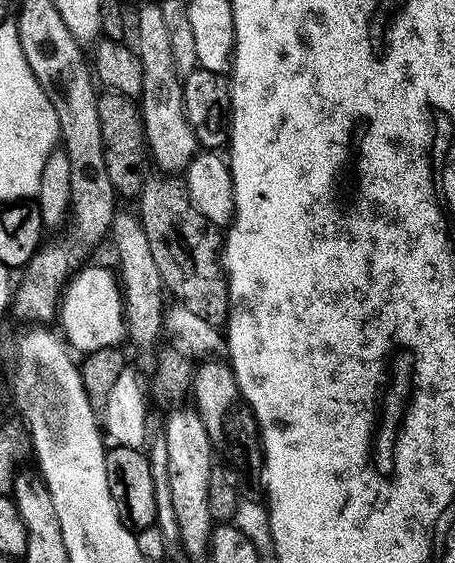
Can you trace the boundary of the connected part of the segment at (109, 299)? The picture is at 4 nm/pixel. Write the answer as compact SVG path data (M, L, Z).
M84 265L66 283L57 310L66 343L80 354L88 354L101 348L116 346L126 337L124 303L118 275L103 266Z

